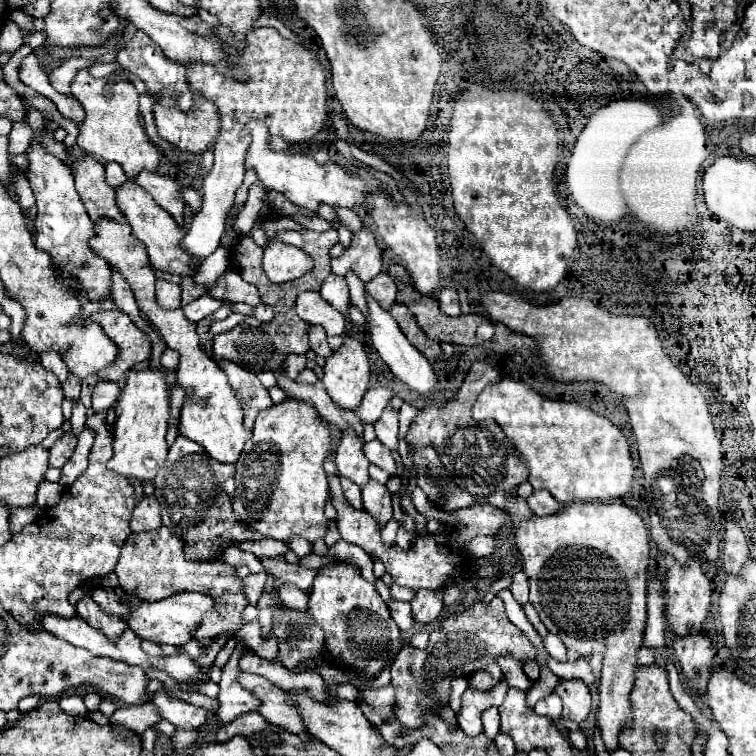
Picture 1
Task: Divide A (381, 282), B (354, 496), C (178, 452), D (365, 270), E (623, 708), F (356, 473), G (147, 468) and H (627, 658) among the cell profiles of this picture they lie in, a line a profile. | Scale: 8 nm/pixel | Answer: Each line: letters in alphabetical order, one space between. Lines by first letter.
A
B
C
D
E H
F
G

